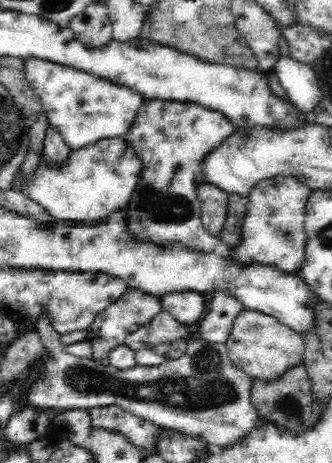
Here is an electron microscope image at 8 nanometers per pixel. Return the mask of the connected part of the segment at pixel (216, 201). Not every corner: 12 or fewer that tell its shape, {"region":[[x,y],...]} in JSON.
{"region":[[199,185],[202,225],[220,238],[227,220],[229,193]]}

